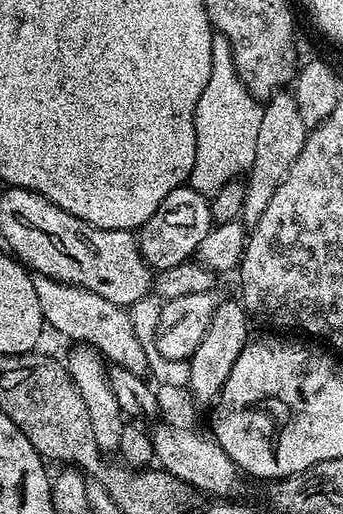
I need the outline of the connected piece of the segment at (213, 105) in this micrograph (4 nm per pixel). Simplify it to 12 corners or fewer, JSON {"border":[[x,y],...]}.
{"border":[[213,35],[189,187],[208,198],[253,166],[263,104]]}

